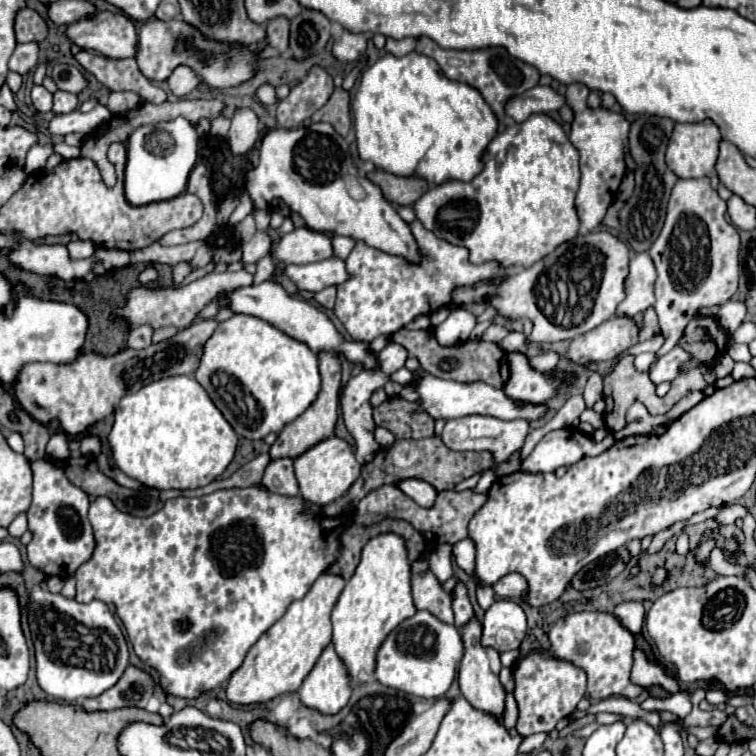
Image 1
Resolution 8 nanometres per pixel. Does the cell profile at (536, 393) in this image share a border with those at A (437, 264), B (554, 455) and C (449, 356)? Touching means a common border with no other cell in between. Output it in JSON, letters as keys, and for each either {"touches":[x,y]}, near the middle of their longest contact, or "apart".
{"A":"apart","B":"apart","C":{"touches":[508,370]}}

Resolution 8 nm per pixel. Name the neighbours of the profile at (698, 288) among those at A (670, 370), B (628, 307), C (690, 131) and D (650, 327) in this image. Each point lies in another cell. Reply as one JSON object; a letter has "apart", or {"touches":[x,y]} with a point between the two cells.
{"A":{"touches":[670,349]},"B":{"touches":[655,278]},"C":{"touches":[694,178]},"D":{"touches":[657,318]}}

